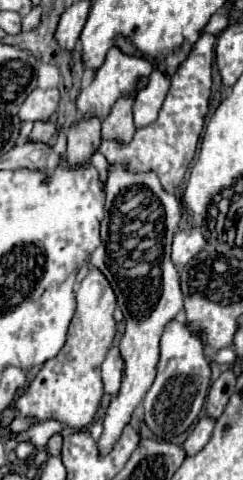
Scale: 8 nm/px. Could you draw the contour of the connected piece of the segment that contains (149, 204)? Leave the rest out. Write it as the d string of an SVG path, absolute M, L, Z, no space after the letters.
M122 165L108 169L104 219L100 225L102 245L92 251L90 263L106 275L116 293L116 305L126 319L126 331L120 341L120 353L124 359L122 387L112 397L104 413L104 431L98 439L100 455L108 455L114 443L120 439L124 427L130 423L134 409L144 399L150 383L156 375L160 359L160 337L168 321L172 321L184 307L180 277L170 261L170 245L180 221L180 201L166 193L154 173L130 173Z

